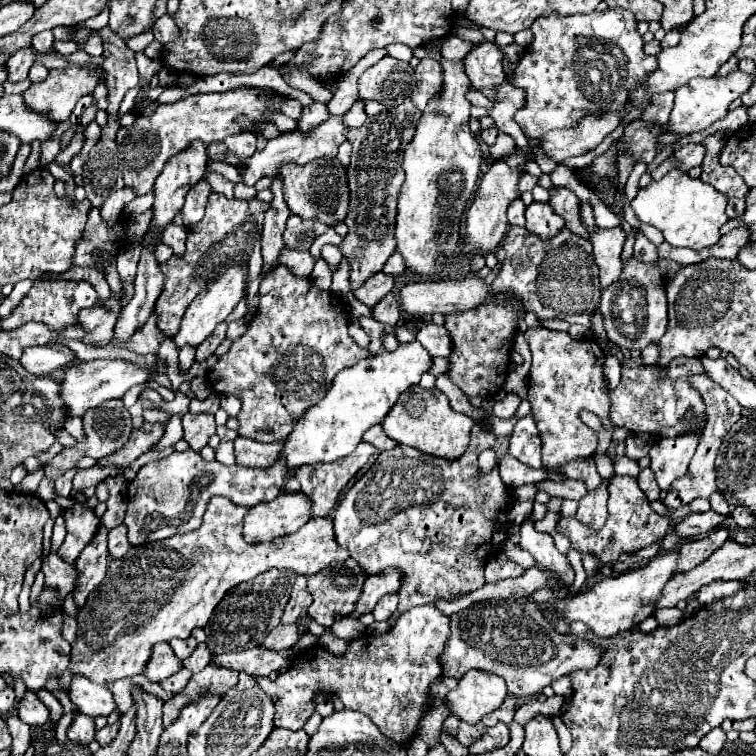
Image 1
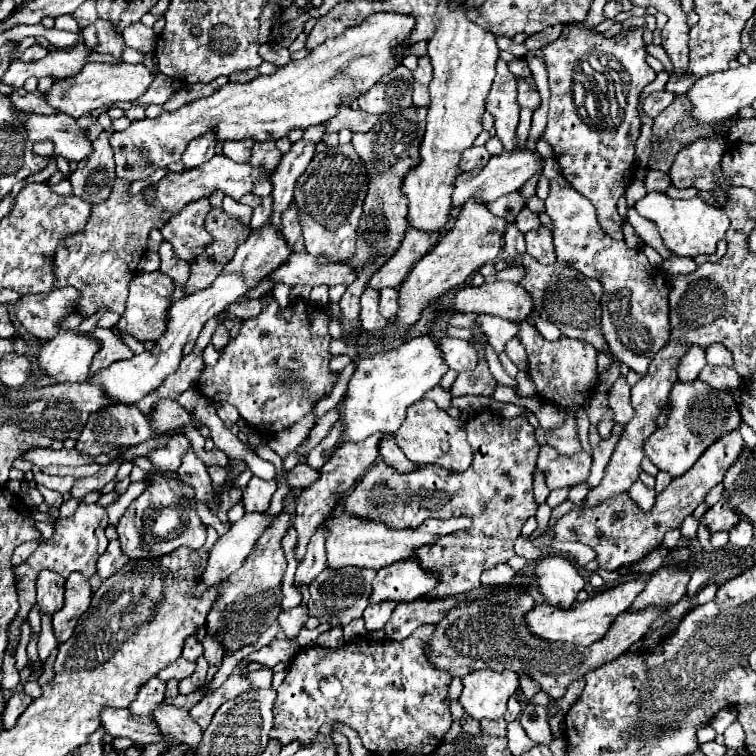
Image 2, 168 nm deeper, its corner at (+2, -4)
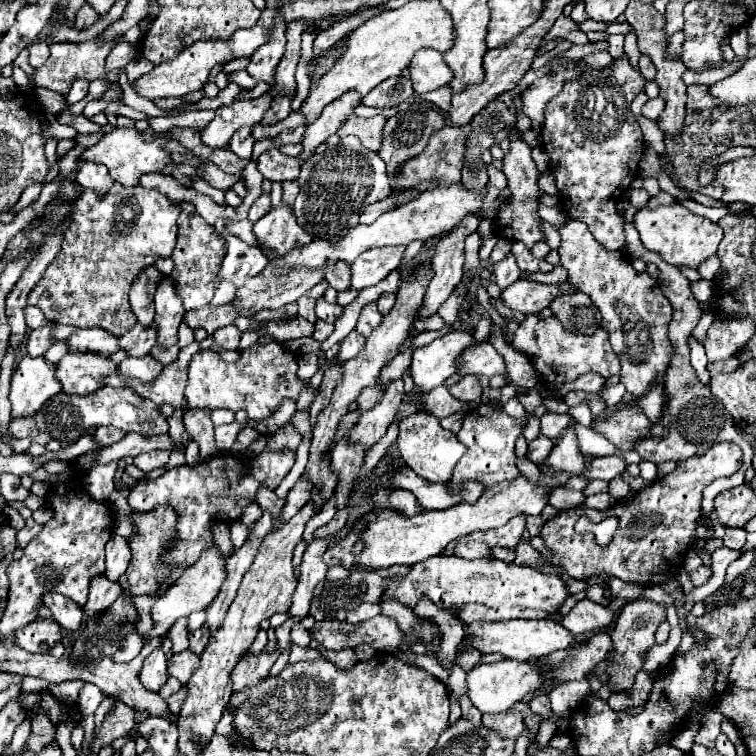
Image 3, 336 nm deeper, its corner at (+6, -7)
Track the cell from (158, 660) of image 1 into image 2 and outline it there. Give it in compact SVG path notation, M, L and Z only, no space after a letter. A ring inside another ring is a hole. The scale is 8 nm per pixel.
M176 659L174 663L170 663L168 667L164 667L164 671L160 671L158 673L158 677L162 679L162 681L168 681L168 679L184 679L184 677L188 677L188 675L192 675L192 671L194 671L194 667L196 667L196 663L188 663L186 659Z

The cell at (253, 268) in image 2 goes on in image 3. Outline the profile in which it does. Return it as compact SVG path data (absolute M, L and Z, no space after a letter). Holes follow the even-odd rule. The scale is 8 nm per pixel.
M280 204L272 208L266 216L262 216L254 224L254 234L260 244L274 250L276 256L284 256L288 250L296 246L306 246L312 242L312 234L308 234L296 220L292 206Z

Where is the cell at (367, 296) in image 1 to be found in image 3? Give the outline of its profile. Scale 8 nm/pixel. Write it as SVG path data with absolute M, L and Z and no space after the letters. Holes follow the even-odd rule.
M372 302L372 304L368 304L368 306L362 308L360 318L358 318L358 324L356 324L356 332L362 334L362 336L370 336L372 330L380 324L380 320L382 320L382 314L378 312L376 304Z

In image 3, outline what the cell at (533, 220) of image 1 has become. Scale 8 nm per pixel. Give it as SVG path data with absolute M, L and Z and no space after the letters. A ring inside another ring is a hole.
M514 242L512 244L512 254L516 258L516 264L522 272L550 272L554 266L548 264L546 260L538 260L532 256L532 252L522 244L522 242Z

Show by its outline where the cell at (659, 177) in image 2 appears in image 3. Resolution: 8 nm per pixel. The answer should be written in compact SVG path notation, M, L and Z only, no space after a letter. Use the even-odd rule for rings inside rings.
M640 188L640 190L632 190L632 192L630 192L630 204L632 204L636 210L644 208L646 202L648 202L648 194L646 194L644 188Z

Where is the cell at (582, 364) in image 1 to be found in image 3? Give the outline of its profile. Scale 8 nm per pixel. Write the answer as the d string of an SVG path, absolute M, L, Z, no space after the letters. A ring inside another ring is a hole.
M528 314L518 324L512 342L518 350L524 350L530 356L536 372L546 384L572 382L586 372L598 373L606 379L620 374L618 356L612 352L612 346L608 342L608 332L604 328L598 328L596 334L590 336L572 334L564 330L558 318L540 318L538 314Z

